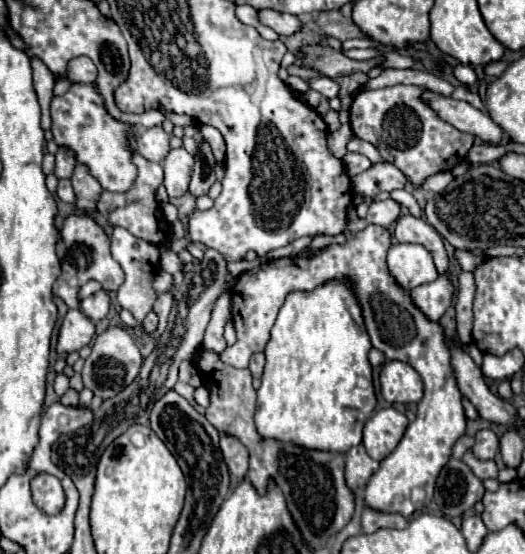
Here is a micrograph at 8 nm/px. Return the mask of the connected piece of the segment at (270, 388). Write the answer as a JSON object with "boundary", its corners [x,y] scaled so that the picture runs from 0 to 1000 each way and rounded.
{"boundary":[[[621,509],[621,516],[606,516],[594,527],[549,531],[503,635],[507,661],[484,751],[491,783],[530,798],[556,798],[583,812],[644,819],[659,819],[670,805],[682,805],[690,798],[693,762],[716,733],[709,664],[701,653],[705,628],[705,610],[690,581],[690,560],[682,560],[667,509]]]}

